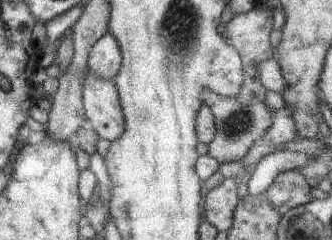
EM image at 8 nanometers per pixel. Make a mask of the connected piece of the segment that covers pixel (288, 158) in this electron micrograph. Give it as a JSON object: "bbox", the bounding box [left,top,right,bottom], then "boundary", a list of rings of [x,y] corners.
{"bbox":[246,152,311,195],"boundary":[[[278,152],[263,155],[246,182],[247,195],[260,195],[279,173],[296,170],[311,163],[311,155],[301,152]]]}

